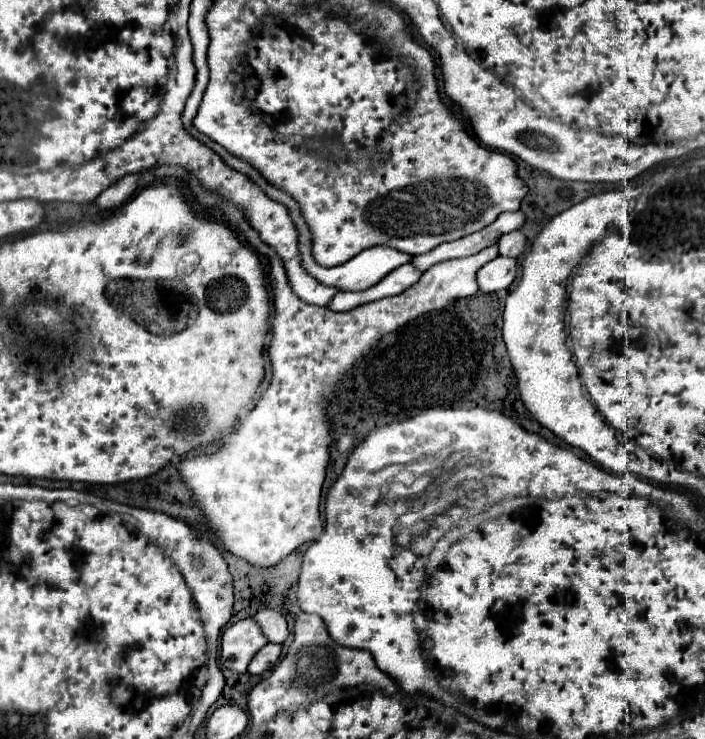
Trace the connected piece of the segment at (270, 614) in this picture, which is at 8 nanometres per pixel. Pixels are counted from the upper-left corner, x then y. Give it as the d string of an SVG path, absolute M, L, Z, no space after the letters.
M260 609L254 615L254 621L260 625L262 633L268 637L270 643L284 643L288 637L288 625L282 613L274 609Z

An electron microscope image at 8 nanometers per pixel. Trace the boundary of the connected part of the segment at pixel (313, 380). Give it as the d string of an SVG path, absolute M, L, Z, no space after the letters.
M156 167L144 173L128 175L116 185L108 187L94 203L101 211L114 210L124 205L138 189L144 189L152 185L154 181L160 181L164 177L176 177L180 179L194 195L194 199L208 209L212 215L220 217L226 223L232 223L246 238L246 242L260 255L268 259L270 287L274 295L274 319L272 319L272 339L268 347L268 359L272 365L272 381L270 387L264 391L264 395L256 401L254 409L246 415L246 419L240 423L240 427L234 429L234 433L228 437L228 441L211 455L185 457L178 463L178 473L184 479L186 487L192 491L192 497L208 523L208 527L214 531L218 541L224 545L228 553L234 557L256 565L256 567L272 567L278 565L286 555L290 555L296 547L300 547L306 541L316 541L322 533L322 521L320 521L320 489L326 479L326 467L330 461L330 423L328 423L328 401L332 393L336 393L338 385L344 381L346 373L352 371L356 363L360 363L380 341L386 333L392 333L406 325L408 321L416 319L422 313L430 313L436 309L446 307L450 301L472 297L478 291L478 285L474 283L476 271L492 261L498 255L498 247L492 245L476 255L464 257L464 259L450 259L444 263L436 263L428 271L422 273L420 281L408 287L404 293L366 303L362 307L356 307L346 313L334 313L326 307L316 307L300 301L292 289L288 289L288 277L284 273L280 257L276 257L274 249L268 249L264 241L260 241L258 233L248 225L244 213L236 209L230 201L222 201L222 197L216 197L216 193L208 193L198 185L198 181L180 167Z

